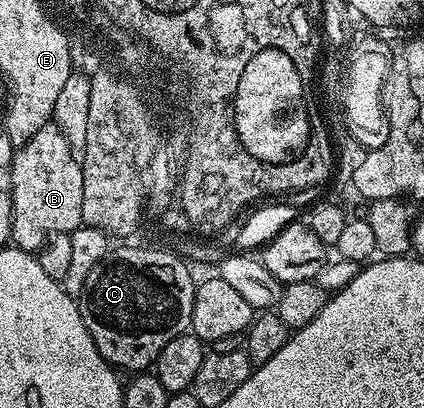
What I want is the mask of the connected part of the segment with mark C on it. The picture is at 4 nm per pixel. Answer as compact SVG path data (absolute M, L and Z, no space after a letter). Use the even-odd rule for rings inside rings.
M112 248L97 263L97 267L89 271L89 279L85 279L83 296L78 298L81 319L97 351L116 370L143 371L154 366L157 355L161 355L161 347L165 347L169 339L177 339L177 335L188 332L191 328L197 281L196 278L191 278L192 266L179 254L167 249Z

